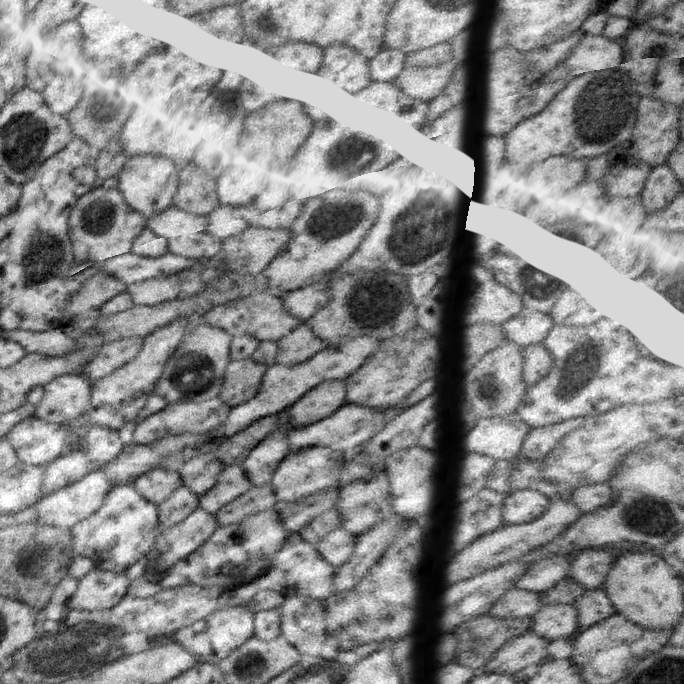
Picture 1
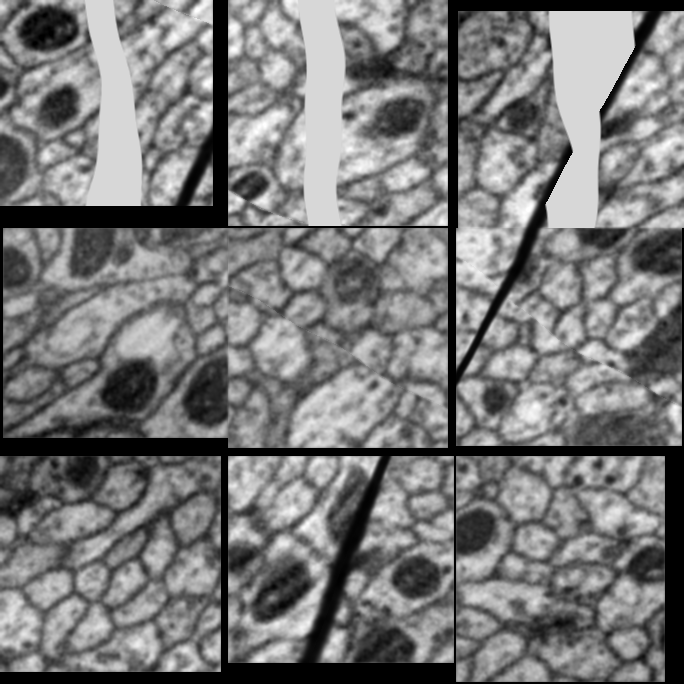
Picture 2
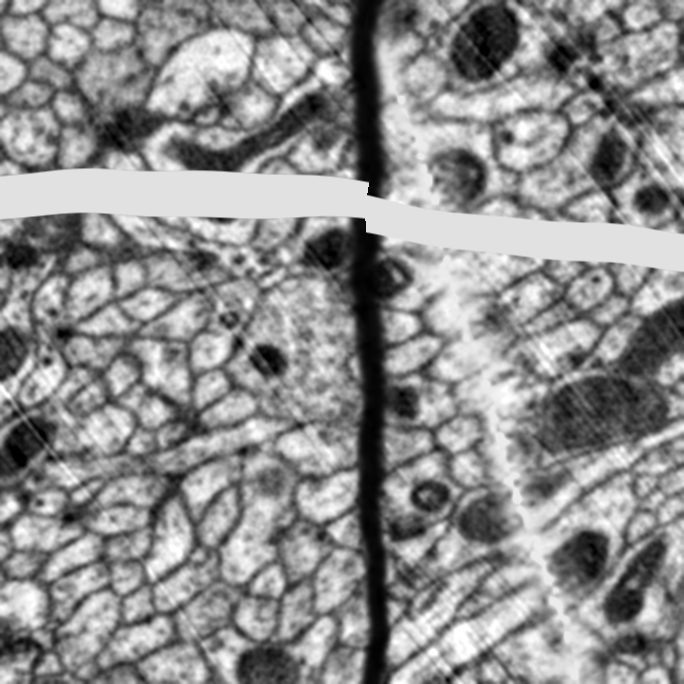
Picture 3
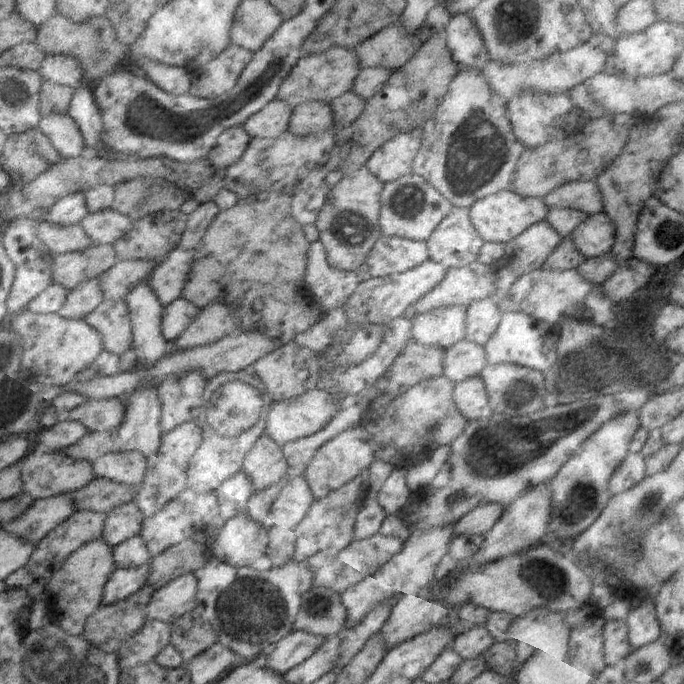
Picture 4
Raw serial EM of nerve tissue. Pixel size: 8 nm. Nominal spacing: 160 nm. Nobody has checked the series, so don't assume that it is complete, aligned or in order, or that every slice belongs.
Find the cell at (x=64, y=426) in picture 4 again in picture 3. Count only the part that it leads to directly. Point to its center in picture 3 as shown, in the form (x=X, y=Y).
(x=53, y=501)

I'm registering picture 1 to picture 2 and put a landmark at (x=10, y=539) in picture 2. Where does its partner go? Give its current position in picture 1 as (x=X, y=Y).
(x=119, y=438)

